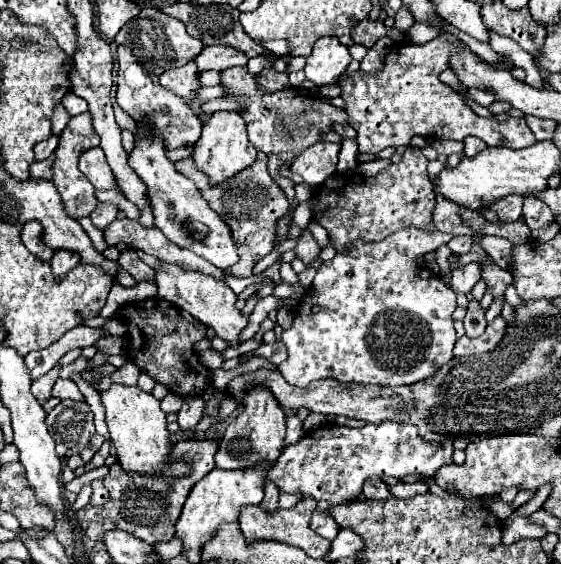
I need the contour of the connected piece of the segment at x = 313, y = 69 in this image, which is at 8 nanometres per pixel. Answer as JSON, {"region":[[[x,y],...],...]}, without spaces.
{"region":[[[322,37],[314,43],[312,53],[306,57],[306,79],[314,85],[336,83],[336,79],[346,71],[352,57],[346,45],[342,45],[336,37]]]}

